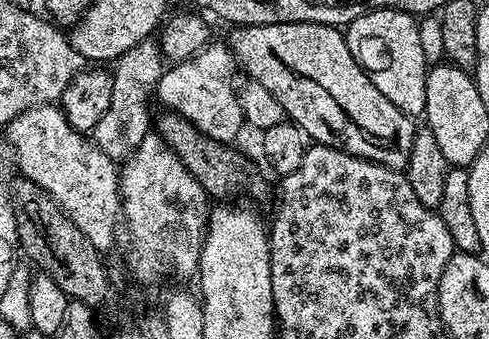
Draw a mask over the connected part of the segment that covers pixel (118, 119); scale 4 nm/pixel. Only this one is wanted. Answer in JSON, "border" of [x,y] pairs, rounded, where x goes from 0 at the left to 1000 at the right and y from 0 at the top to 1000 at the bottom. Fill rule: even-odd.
{"border":[[[317,112],[280,124],[280,136],[256,147],[233,180],[227,230],[231,289],[223,289],[223,324],[215,324],[215,348],[198,360],[190,392],[190,425],[219,454],[223,469],[237,478],[260,472],[305,392],[313,342],[301,333],[301,292],[311,292],[335,209],[337,168]]]}

